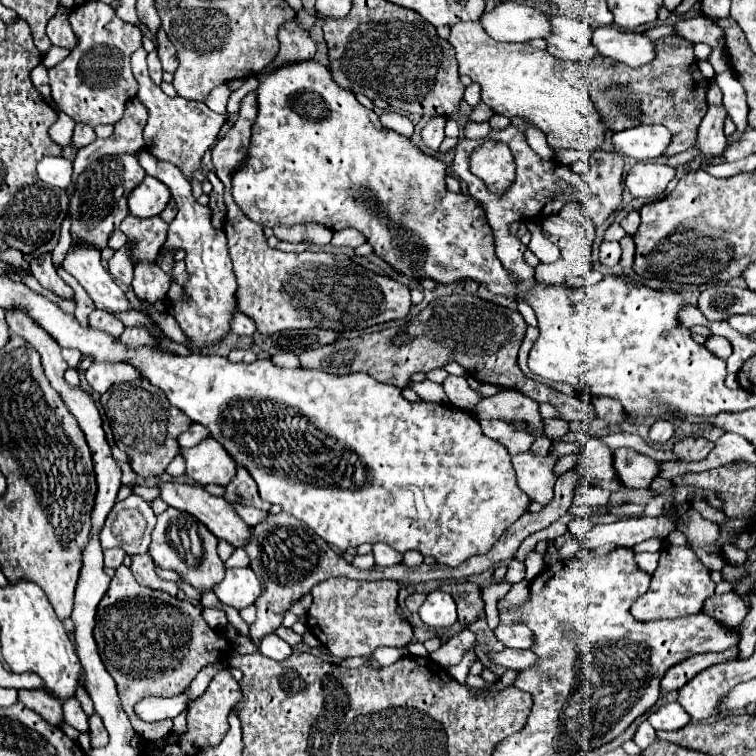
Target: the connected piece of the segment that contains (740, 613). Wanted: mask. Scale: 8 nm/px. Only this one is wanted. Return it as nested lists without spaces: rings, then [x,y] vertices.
[[[730,592],[730,594],[714,594],[704,602],[704,612],[716,618],[722,626],[736,628],[746,618],[746,604],[744,600]]]

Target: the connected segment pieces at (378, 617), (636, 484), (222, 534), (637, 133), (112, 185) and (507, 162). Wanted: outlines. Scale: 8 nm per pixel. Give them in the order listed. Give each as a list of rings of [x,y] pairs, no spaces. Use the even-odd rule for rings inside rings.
[[[330,578],[318,582],[310,594],[314,596],[308,610],[306,626],[322,642],[322,646],[338,656],[368,656],[380,646],[402,648],[412,640],[412,626],[396,616],[398,584],[394,580],[362,582],[350,578]]]
[[[618,448],[614,452],[614,468],[622,484],[628,488],[650,488],[660,476],[660,462],[632,448]]]
[[[162,482],[160,484],[160,498],[172,506],[172,508],[178,508],[178,510],[184,510],[192,516],[196,516],[202,524],[206,524],[206,528],[218,536],[218,538],[224,538],[228,540],[232,546],[242,546],[246,540],[248,540],[248,524],[244,524],[240,520],[240,516],[228,506],[228,502],[224,498],[218,498],[218,496],[212,496],[208,494],[202,486],[192,486],[192,484],[182,484],[182,482]]]
[[[638,126],[612,134],[614,150],[622,156],[640,160],[654,160],[662,156],[670,144],[670,132],[664,126]]]
[[[134,154],[122,156],[106,156],[98,162],[92,162],[84,174],[78,176],[76,192],[70,200],[70,214],[72,214],[72,238],[90,242],[92,246],[104,248],[110,234],[122,224],[128,214],[128,194],[142,182],[146,172],[142,170],[138,158]]]
[[[486,140],[478,150],[472,152],[470,164],[472,172],[482,178],[490,190],[498,190],[498,194],[514,180],[512,152],[502,142]]]

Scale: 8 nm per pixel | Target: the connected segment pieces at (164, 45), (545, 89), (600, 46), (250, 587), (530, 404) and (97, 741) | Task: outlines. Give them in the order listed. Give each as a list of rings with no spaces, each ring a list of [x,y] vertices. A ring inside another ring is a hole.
[[[162,28],[158,30],[158,58],[162,62],[164,72],[174,72],[178,68],[176,50],[174,50],[172,42],[168,40],[168,36],[166,36],[166,32]]]
[[[458,22],[450,26],[450,36],[448,42],[454,46],[456,60],[458,60],[458,70],[460,74],[466,74],[472,78],[472,82],[478,82],[482,88],[482,102],[492,108],[494,114],[508,116],[508,118],[522,118],[530,122],[534,128],[542,130],[546,134],[548,146],[554,150],[562,148],[572,148],[572,150],[596,150],[602,140],[604,140],[604,126],[600,122],[600,116],[596,112],[596,106],[590,100],[588,84],[584,78],[579,78],[575,82],[561,79],[554,74],[556,58],[550,56],[546,50],[532,48],[530,44],[504,44],[488,38],[482,34],[482,28],[478,22]]]
[[[616,26],[594,28],[592,42],[600,56],[614,58],[628,66],[642,66],[654,58],[654,42],[636,32],[624,32]]]
[[[228,568],[224,580],[214,586],[218,600],[226,606],[234,606],[236,610],[252,606],[260,592],[262,586],[250,568]]]
[[[504,390],[500,394],[488,396],[476,404],[472,410],[476,418],[494,418],[494,420],[524,420],[542,434],[542,418],[538,414],[538,404],[520,392]]]
[[[94,714],[88,718],[88,724],[90,724],[90,742],[92,742],[92,748],[102,748],[108,743],[108,732],[104,726],[102,726],[102,720]]]

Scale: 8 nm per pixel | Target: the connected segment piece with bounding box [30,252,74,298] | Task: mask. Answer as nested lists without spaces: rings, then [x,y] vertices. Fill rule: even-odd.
[[[46,252],[46,254],[40,254],[36,258],[30,260],[30,270],[32,270],[32,276],[48,290],[52,290],[54,294],[62,296],[62,298],[72,298],[74,292],[72,288],[58,276],[54,264],[52,264],[52,254]]]

